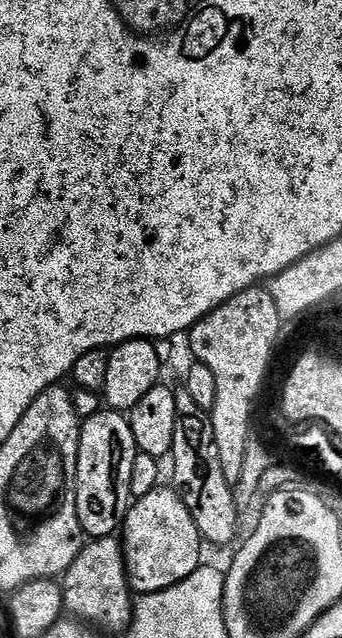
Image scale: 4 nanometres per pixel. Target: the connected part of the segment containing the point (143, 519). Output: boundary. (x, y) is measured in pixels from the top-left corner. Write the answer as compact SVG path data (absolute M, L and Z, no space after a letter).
M159 485L152 493L134 499L120 528L126 576L135 596L172 589L172 585L192 577L192 573L196 573L196 569L204 563L204 540L200 529L196 529L196 521L192 521L192 513L188 513L188 505L184 505L177 491L166 487Z

